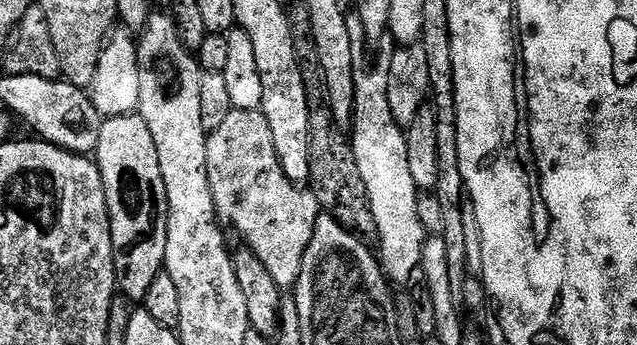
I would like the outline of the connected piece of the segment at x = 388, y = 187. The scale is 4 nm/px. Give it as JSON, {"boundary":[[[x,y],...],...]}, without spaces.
{"boundary":[[[357,16],[347,17],[350,43],[352,44],[352,60],[354,61],[354,120],[352,123],[352,145],[356,156],[356,165],[360,168],[360,177],[364,179],[364,188],[368,192],[368,200],[372,208],[372,216],[376,220],[377,253],[382,263],[382,273],[391,283],[409,283],[414,270],[422,265],[422,245],[428,237],[417,215],[417,202],[420,197],[418,186],[412,180],[412,172],[408,168],[408,144],[403,129],[392,120],[392,112],[388,108],[388,72],[385,68],[378,70],[362,70],[366,66],[366,33],[362,21]]]}

